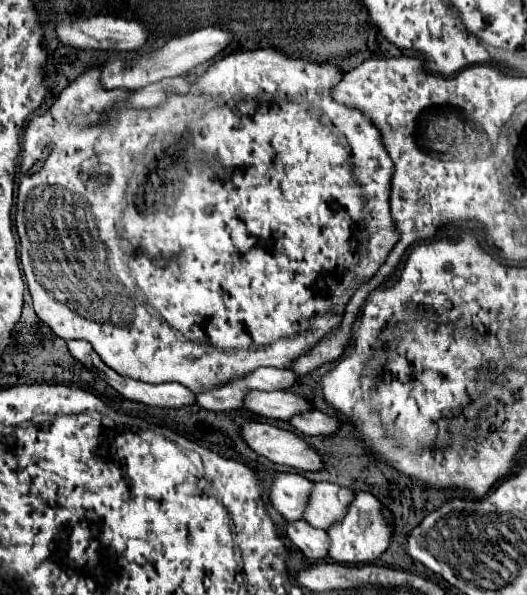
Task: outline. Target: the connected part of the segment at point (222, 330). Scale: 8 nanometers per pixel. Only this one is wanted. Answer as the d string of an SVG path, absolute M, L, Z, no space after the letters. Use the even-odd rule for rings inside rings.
M262 48L262 50L250 50L250 52L230 54L230 56L224 56L224 58L222 58L222 98L218 98L218 104L214 106L214 110L210 110L210 118L206 118L206 122L202 122L202 118L192 120L192 116L190 116L190 110L194 110L194 106L202 106L202 102L200 102L200 104L188 104L188 94L180 95L172 90L167 90L166 93L168 98L163 105L151 111L134 110L134 108L128 108L128 106L126 106L126 102L128 102L126 98L130 96L126 88L106 90L106 88L100 84L100 68L88 68L88 70L84 70L74 82L70 82L70 84L62 90L60 98L52 104L50 110L32 116L32 120L30 120L28 126L26 126L24 138L22 138L22 164L20 164L22 192L20 192L20 186L18 186L16 232L18 232L18 236L20 236L20 264L22 264L22 270L24 270L24 276L26 276L26 284L28 284L32 302L34 302L34 312L36 312L36 316L38 316L46 326L50 326L52 332L54 332L56 336L60 336L62 340L86 340L86 342L90 342L92 348L94 348L94 350L98 352L98 356L102 358L102 362L108 364L112 370L116 370L116 372L122 374L122 376L128 376L128 378L134 378L134 380L142 380L142 382L150 382L150 384L178 382L178 384L190 388L194 394L198 394L198 392L202 392L202 390L214 390L214 388L218 388L218 386L226 386L228 382L232 382L232 380L236 380L236 378L244 378L246 374L254 372L254 370L260 368L260 366L290 368L292 362L294 362L298 356L306 354L312 346L316 346L316 344L322 340L322 336L334 332L334 330L340 326L342 316L344 316L344 308L346 308L348 300L352 298L352 294L356 292L356 288L358 288L362 282L370 280L370 278L376 274L376 270L380 268L380 264L386 260L386 256L390 254L390 250L392 250L394 244L398 242L398 234L400 234L400 232L396 230L394 220L392 220L392 214L390 214L390 182L392 182L392 174L394 174L394 162L392 162L390 154L386 152L386 148L382 146L382 134L380 134L380 130L374 126L374 122L370 122L370 118L368 118L362 110L352 108L352 106L342 106L342 104L338 104L338 102L332 98L332 88L338 84L338 80L342 80L342 76L344 76L342 68L338 68L338 66L334 66L334 64L318 64L318 62L310 62L310 60L304 60L304 58L288 58L286 54L282 54L282 52L274 50L274 48ZM324 114L326 114L328 122L322 120ZM180 118L182 118L182 122L184 122L184 120L186 120L186 122L202 122L202 126L198 126L198 130L194 130L194 134L182 134L182 138L174 138L174 142L170 142L170 146L158 146L158 150L154 150L154 154L150 154L150 158L146 158L144 152L146 152L148 144L150 144L154 138L166 136L166 134L176 136L176 126L180 124ZM38 160L44 160L40 172L36 172L36 170L38 170ZM146 304L148 304L150 310L158 312L160 318L162 318L170 328L164 326L164 322L162 322L156 314L150 314L150 312L146 310ZM318 314L326 314L326 316L320 318L318 330L310 330L310 328L312 328L312 326L310 326L310 320L312 320L314 316L318 316ZM176 330L182 334L182 338L178 336Z

